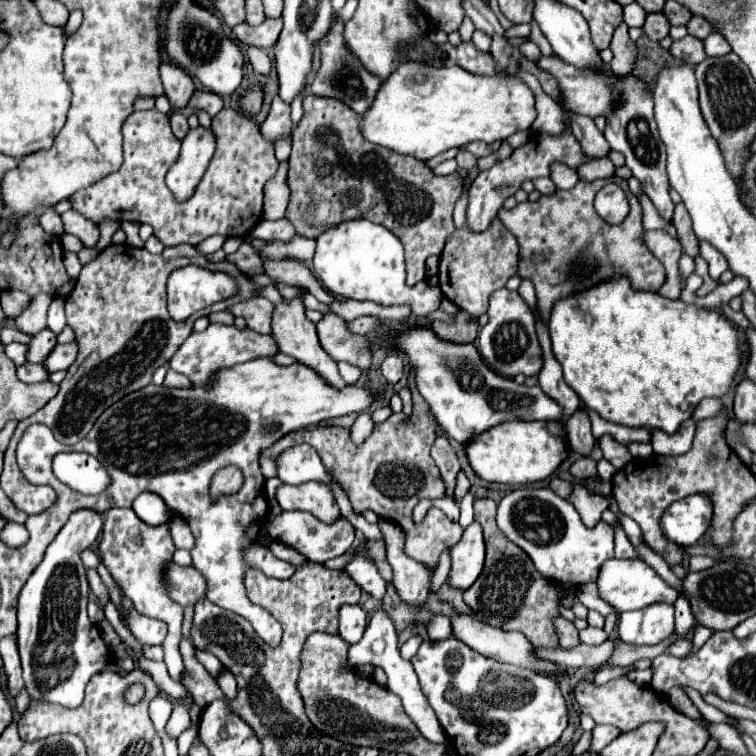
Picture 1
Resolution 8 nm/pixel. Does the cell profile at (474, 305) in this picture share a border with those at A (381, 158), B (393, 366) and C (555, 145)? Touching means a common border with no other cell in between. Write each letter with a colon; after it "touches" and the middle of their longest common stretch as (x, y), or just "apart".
A: touches (445, 241)
B: apart
C: touches (481, 230)

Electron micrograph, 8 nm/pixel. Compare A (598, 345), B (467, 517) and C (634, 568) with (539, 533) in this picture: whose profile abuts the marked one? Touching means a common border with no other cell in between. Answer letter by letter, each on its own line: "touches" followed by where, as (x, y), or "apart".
A: apart
B: apart
C: touches (600, 567)

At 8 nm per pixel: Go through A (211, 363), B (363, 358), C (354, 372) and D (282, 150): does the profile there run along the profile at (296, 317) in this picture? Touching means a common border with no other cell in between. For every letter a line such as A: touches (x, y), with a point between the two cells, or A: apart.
A: touches (276, 342)
B: touches (322, 346)
C: touches (340, 374)
D: apart

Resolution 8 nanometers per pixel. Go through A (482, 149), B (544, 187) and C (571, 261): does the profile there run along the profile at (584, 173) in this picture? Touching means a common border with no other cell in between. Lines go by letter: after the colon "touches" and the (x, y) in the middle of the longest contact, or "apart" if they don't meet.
A: apart
B: apart
C: touches (596, 179)

